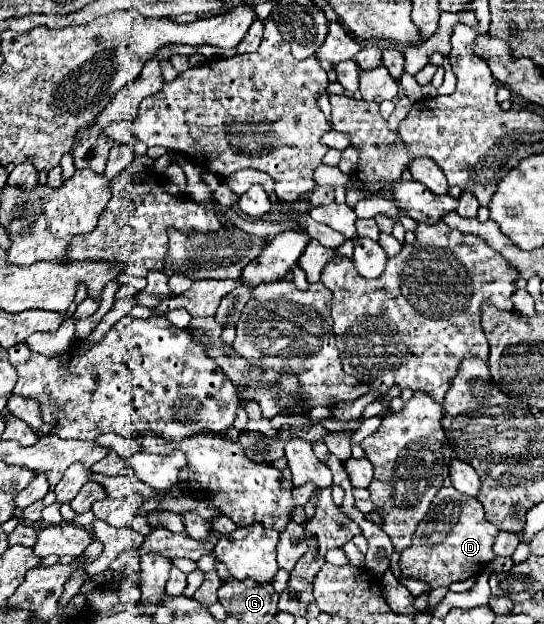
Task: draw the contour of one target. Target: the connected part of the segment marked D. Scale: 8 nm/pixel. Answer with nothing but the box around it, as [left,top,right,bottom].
[401,499,499,589]

